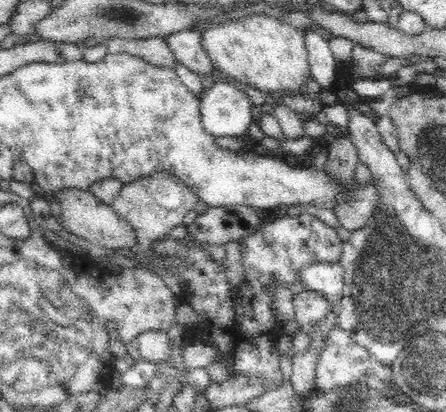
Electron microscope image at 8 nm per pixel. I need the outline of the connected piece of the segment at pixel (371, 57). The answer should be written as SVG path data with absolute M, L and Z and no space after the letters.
M354 45L350 61L336 61L336 69L340 79L339 89L350 89L354 81L366 79L366 77L374 79L374 81L383 79L384 77L380 76L376 69L380 65L384 65L387 59L383 53L376 51L375 48Z

